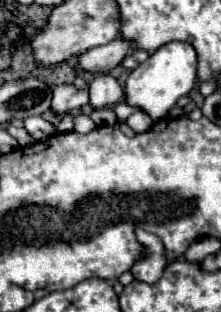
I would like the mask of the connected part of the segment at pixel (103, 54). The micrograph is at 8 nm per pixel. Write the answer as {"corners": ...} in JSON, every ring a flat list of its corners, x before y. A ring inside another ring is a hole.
{"corners":[[118,38,104,46,90,48,84,54,78,54,78,68,90,74,106,74,112,68,116,68,128,54,130,54,130,44]]}

